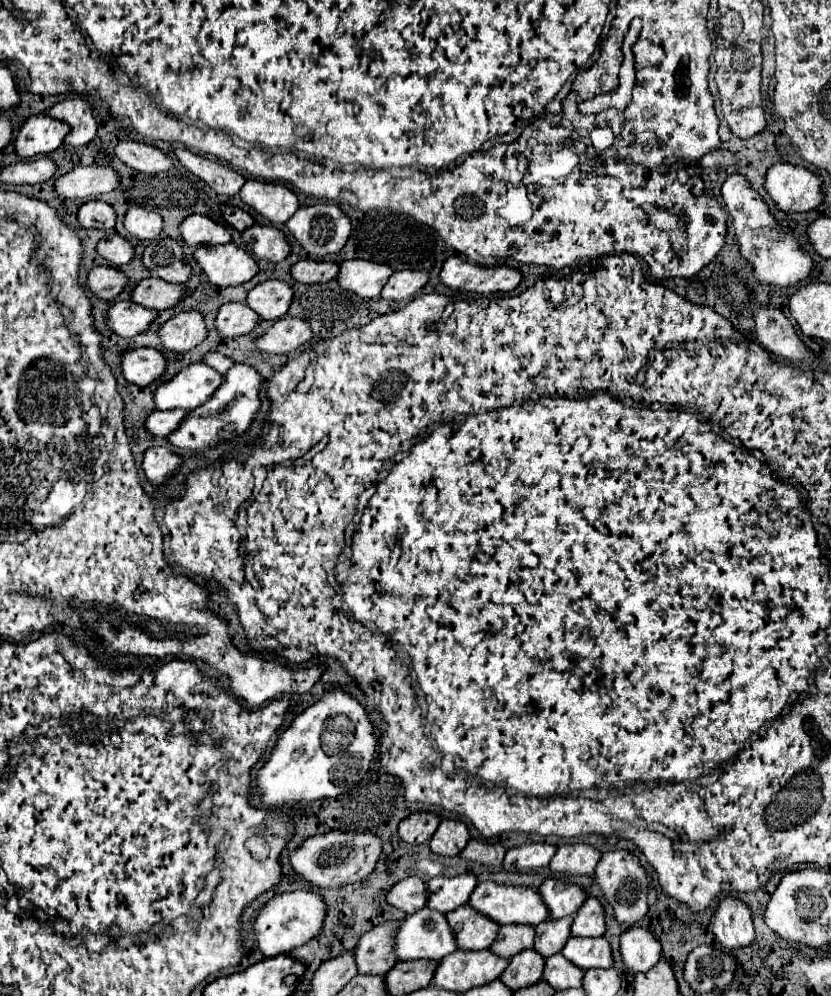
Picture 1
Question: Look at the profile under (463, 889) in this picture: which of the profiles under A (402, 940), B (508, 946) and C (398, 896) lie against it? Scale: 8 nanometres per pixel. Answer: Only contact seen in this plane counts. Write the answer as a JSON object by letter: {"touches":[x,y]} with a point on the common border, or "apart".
{"A":{"touches":[435,910]},"B":"apart","C":{"touches":[427,892]}}

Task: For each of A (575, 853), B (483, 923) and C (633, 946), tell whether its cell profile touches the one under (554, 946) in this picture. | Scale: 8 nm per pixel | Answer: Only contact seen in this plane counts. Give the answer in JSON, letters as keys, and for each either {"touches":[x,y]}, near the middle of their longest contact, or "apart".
{"A":"apart","B":"apart","C":"apart"}

